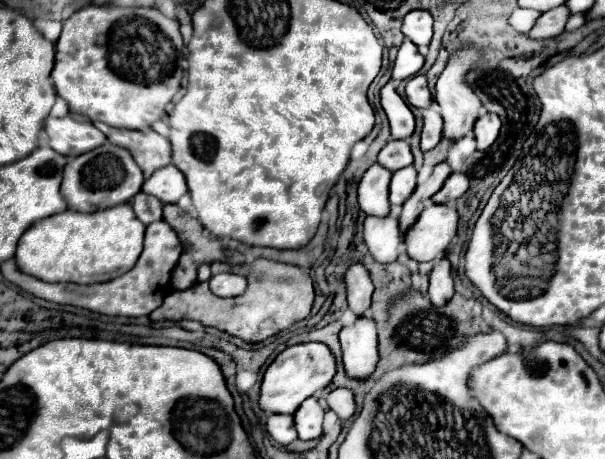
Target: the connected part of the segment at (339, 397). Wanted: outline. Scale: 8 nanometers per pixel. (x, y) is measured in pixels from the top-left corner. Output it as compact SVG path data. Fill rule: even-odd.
M336 388L336 390L328 392L326 402L328 402L328 408L338 414L340 420L348 420L356 410L354 396L352 396L352 392L348 388Z

